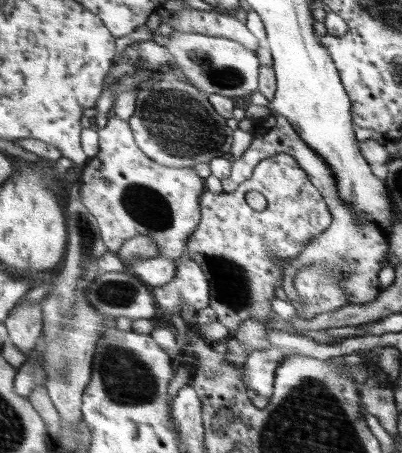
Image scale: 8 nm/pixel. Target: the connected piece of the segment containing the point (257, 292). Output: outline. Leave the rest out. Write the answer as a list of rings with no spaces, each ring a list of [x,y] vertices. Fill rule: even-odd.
[[[286,153],[264,159],[255,167],[251,178],[240,183],[238,190],[234,192],[220,194],[214,194],[211,191],[204,192],[201,203],[203,219],[188,239],[185,254],[191,256],[192,260],[198,261],[211,282],[209,308],[216,314],[217,321],[231,332],[248,319],[265,324],[268,319],[272,319],[271,302],[276,297],[274,289],[283,284],[280,264],[276,264],[273,258],[281,262],[289,262],[289,260],[298,258],[307,242],[325,232],[334,222],[329,205],[310,182],[308,175],[300,168],[296,159]],[[252,190],[260,192],[267,200],[267,207],[260,212],[252,209],[244,199],[246,193]]]

